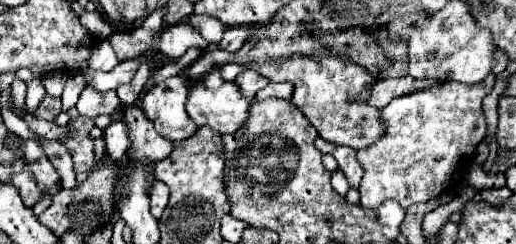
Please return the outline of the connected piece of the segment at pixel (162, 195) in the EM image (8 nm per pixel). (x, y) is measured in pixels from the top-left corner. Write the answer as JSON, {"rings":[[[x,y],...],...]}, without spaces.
{"rings":[[[154,181],[154,187],[150,189],[150,205],[152,205],[152,215],[156,217],[156,219],[160,219],[162,217],[162,211],[166,209],[166,205],[168,205],[168,197],[170,197],[170,189],[164,185],[164,183],[160,183],[160,181]]]}

